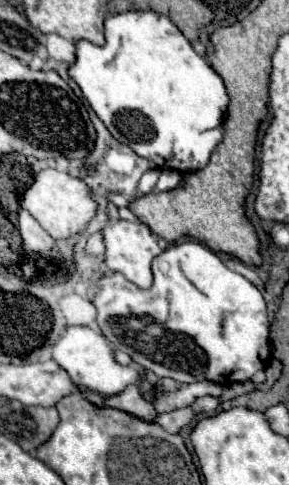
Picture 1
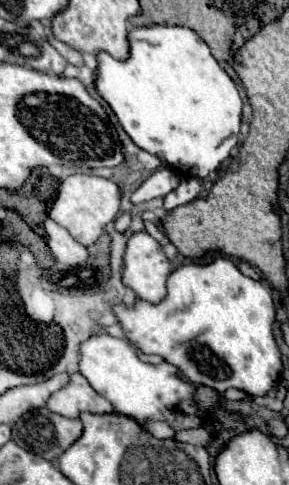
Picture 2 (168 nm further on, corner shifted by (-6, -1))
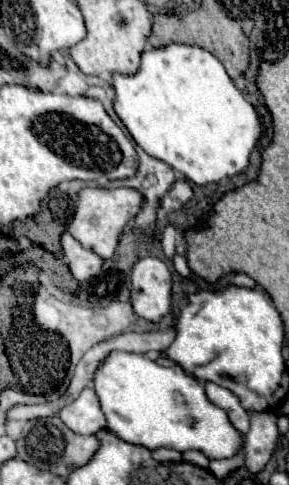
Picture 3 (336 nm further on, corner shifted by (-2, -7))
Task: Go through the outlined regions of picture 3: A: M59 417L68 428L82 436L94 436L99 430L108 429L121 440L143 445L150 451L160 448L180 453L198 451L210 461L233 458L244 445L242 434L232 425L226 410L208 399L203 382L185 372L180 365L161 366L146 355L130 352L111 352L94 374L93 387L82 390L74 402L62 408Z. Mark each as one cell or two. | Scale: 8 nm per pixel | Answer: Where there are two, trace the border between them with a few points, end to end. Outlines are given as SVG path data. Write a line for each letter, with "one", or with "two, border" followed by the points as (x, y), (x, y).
A: two, border (93, 387), (104, 414), (107, 428)

